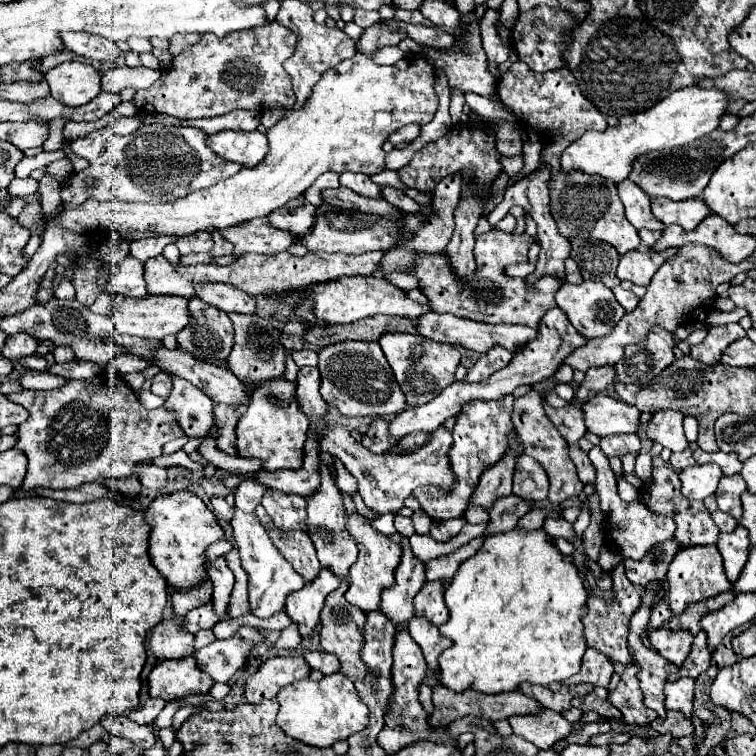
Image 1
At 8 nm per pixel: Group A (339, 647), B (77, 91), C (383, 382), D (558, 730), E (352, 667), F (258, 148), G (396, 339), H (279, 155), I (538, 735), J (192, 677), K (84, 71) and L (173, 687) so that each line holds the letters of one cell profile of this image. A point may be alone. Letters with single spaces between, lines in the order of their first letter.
A E
B K
C
D I
F
G
H
J L

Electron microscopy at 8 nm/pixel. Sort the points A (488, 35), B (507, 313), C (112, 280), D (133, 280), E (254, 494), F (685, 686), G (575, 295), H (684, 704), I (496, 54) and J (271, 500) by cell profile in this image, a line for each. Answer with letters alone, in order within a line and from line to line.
A I
B
C D
E
F H
G
J

